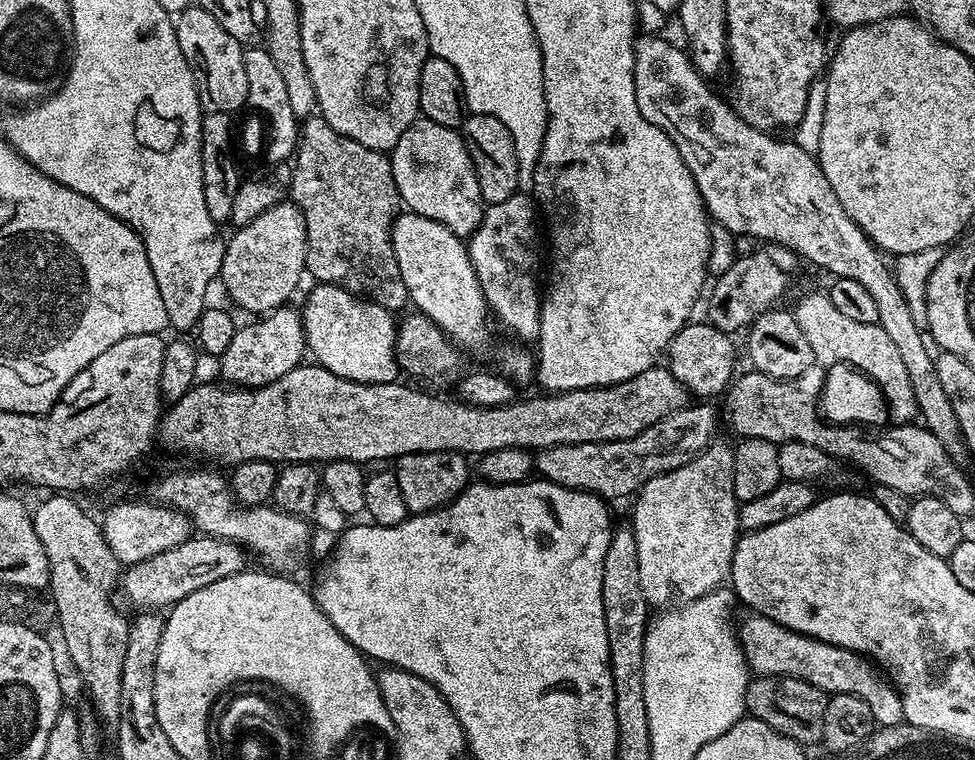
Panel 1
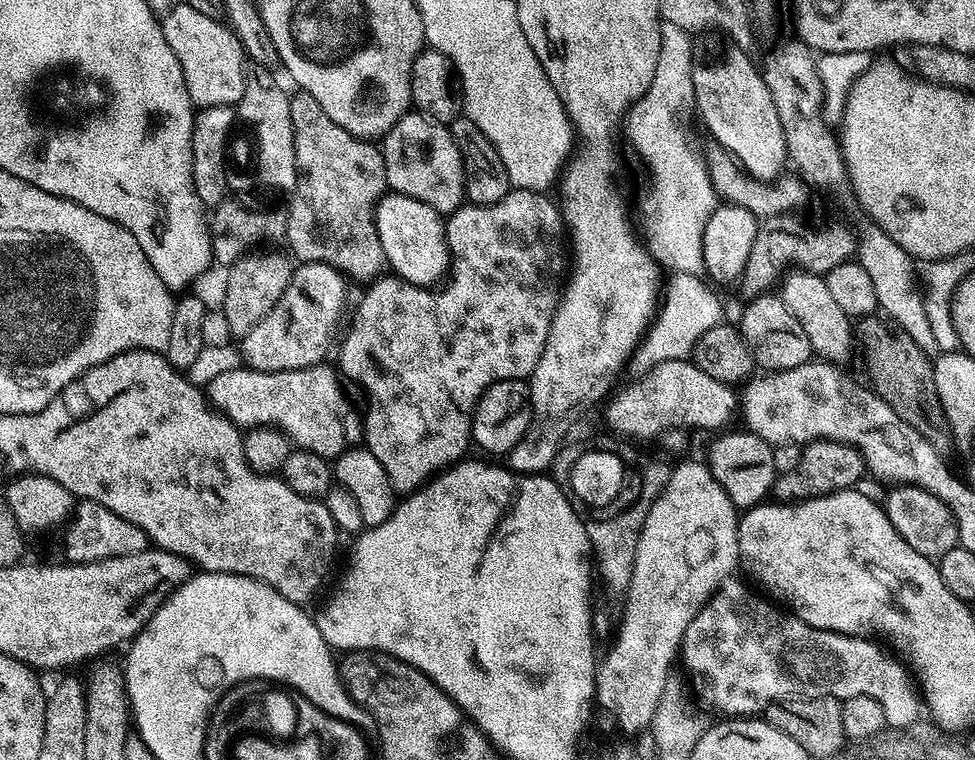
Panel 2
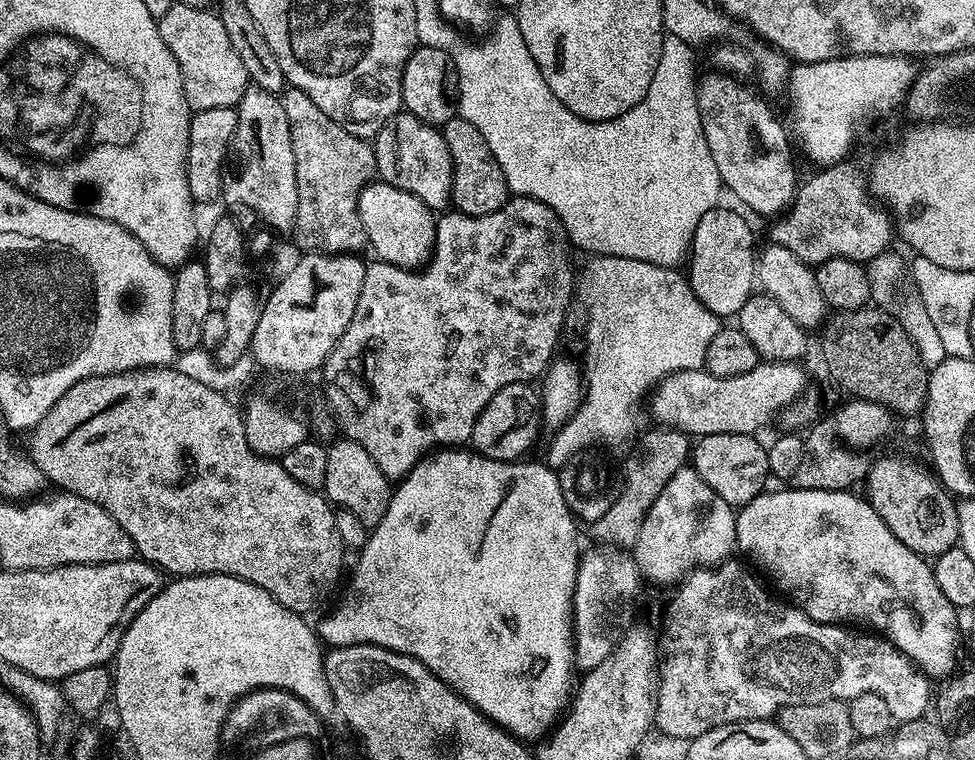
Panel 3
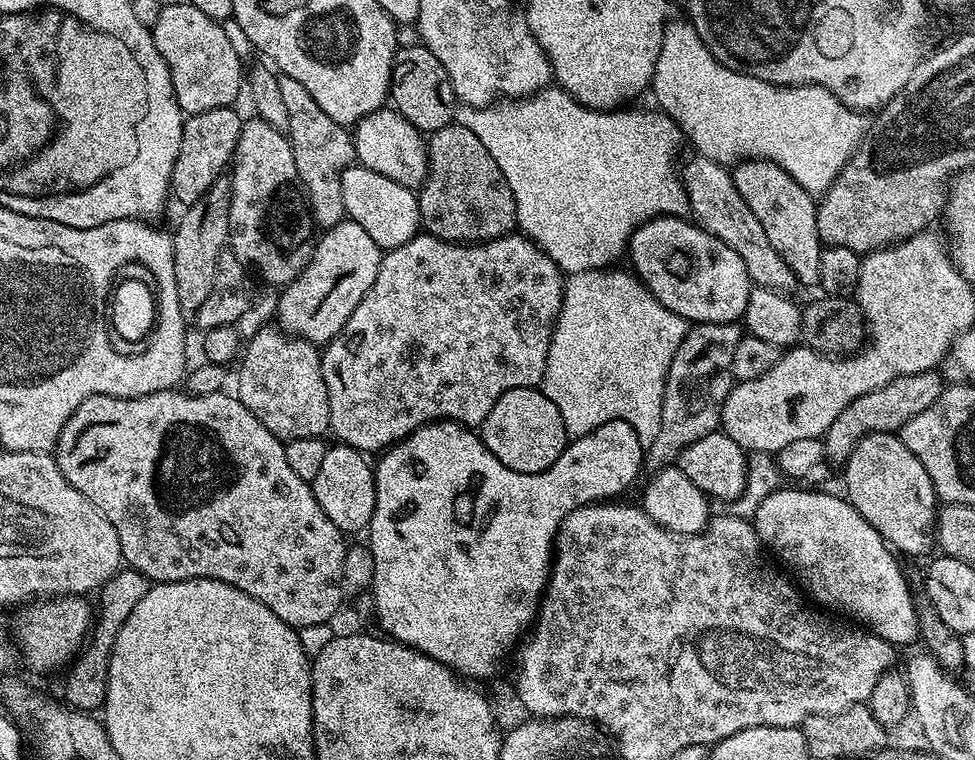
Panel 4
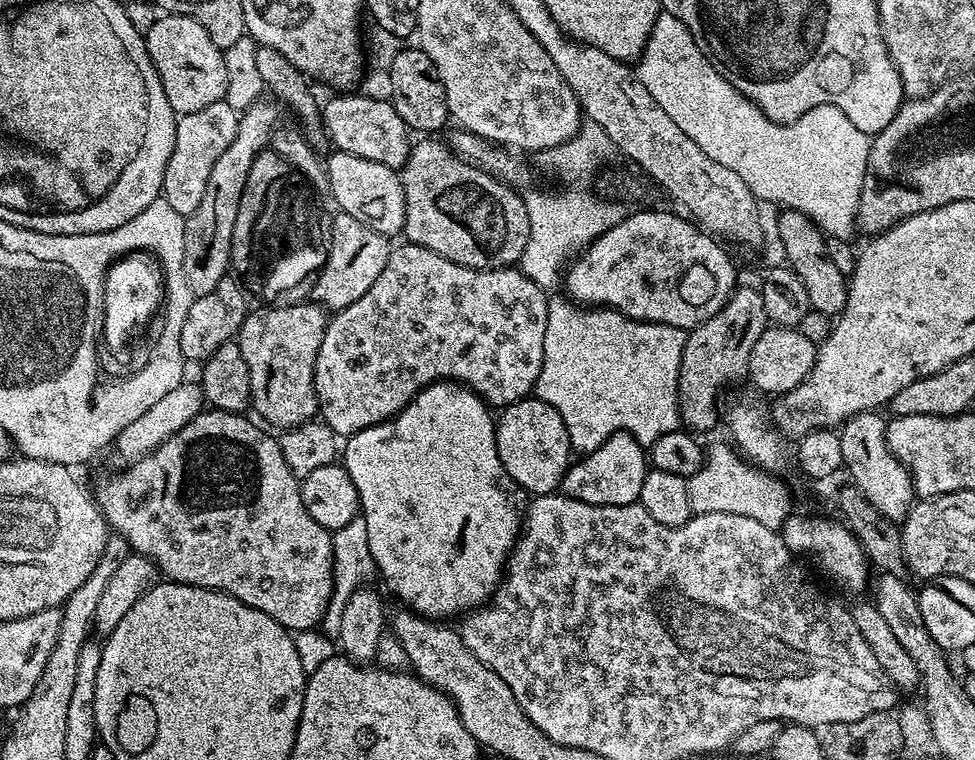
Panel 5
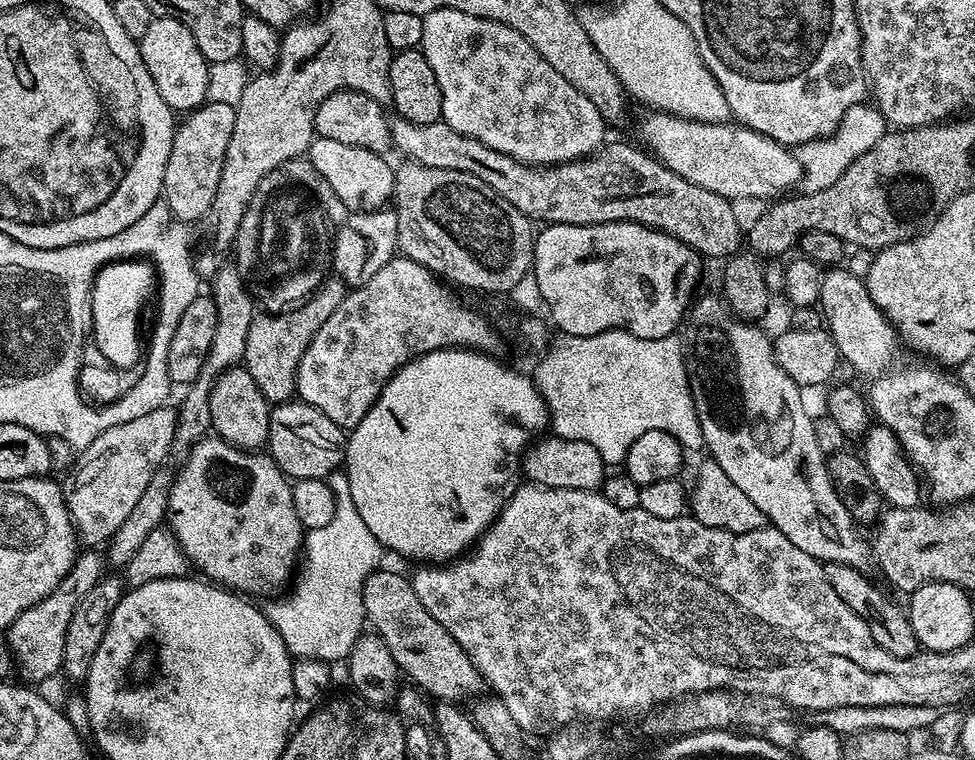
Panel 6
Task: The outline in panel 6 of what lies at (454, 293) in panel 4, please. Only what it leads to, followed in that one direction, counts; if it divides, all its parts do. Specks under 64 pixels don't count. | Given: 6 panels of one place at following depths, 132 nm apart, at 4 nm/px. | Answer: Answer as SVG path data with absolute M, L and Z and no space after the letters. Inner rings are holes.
M403 254L393 256L370 282L361 288L349 291L348 296L326 318L318 334L306 346L306 354L298 362L296 371L296 396L305 404L314 406L330 418L339 428L351 430L374 406L382 394L386 382L401 366L408 364L423 352L433 352L443 348L475 348L477 352L495 353L500 344L500 336L492 329L492 324L480 312L471 312L448 297L449 285L426 266L414 262Z

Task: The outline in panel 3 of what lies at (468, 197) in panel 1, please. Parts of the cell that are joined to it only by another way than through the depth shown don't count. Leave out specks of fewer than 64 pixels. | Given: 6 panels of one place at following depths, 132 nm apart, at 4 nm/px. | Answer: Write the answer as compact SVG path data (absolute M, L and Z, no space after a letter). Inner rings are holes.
M403 110L396 113L374 138L376 171L385 184L414 194L425 206L444 210L452 203L452 159L443 131Z

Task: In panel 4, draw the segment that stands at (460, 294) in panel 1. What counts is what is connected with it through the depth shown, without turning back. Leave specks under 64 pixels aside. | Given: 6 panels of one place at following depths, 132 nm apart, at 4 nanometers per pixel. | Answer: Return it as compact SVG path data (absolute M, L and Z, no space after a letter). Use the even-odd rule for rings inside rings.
M353 166L342 174L342 202L347 219L358 222L382 250L397 248L421 231L420 201L411 188L363 166Z

